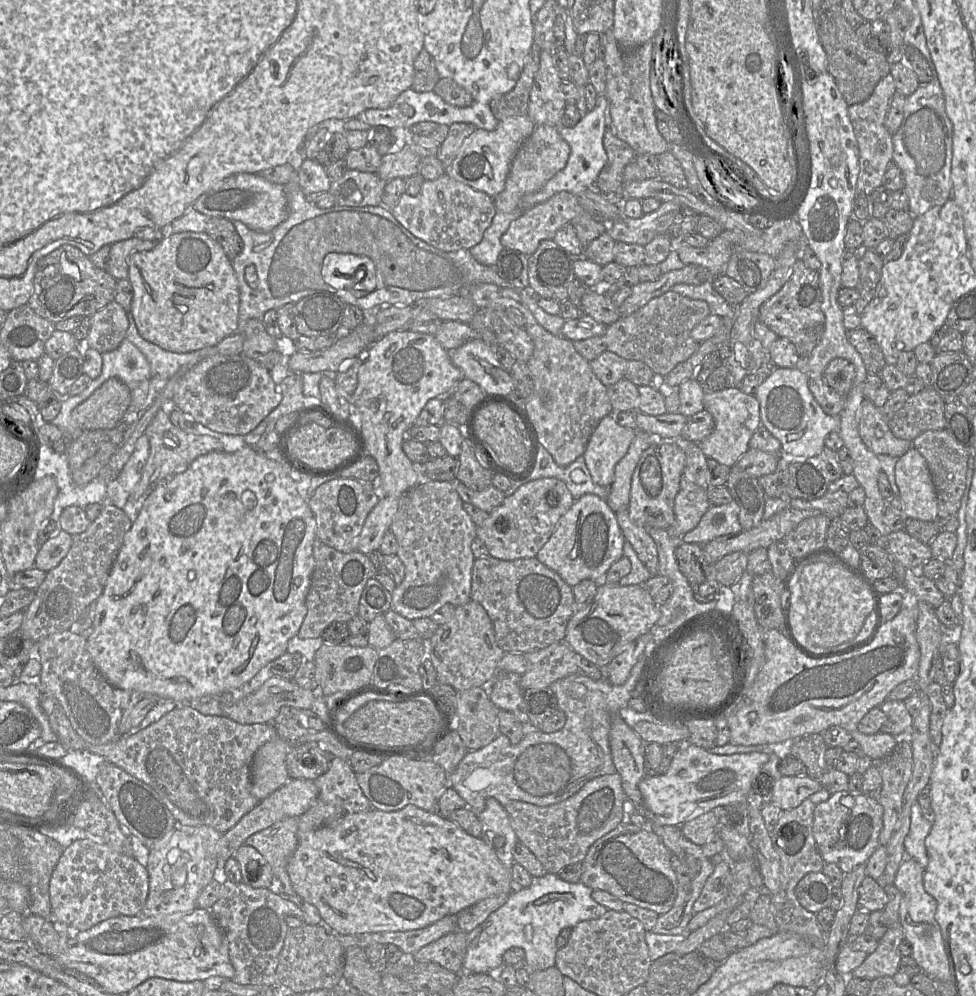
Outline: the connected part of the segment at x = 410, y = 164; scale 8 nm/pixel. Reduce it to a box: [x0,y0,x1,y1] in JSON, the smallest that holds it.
[377,145,421,183]

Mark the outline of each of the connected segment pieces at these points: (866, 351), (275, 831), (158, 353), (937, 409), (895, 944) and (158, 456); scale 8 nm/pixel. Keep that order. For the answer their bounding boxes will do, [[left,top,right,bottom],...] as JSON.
[[848,327,887,375],[245,817,299,896],[126,312,207,380],[888,386,945,441],[852,922,904,980],[130,409,247,503]]

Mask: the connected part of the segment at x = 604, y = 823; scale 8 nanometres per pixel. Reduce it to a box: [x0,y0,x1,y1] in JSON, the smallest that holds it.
[505,772,628,874]

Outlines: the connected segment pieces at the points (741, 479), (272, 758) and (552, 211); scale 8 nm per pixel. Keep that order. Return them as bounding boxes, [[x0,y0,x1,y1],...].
[[726,466,765,530],[251,736,293,801],[501,191,586,256]]

